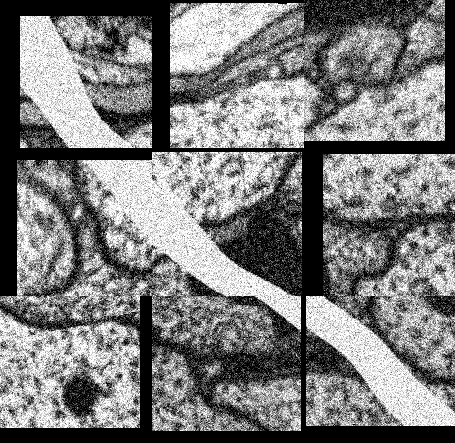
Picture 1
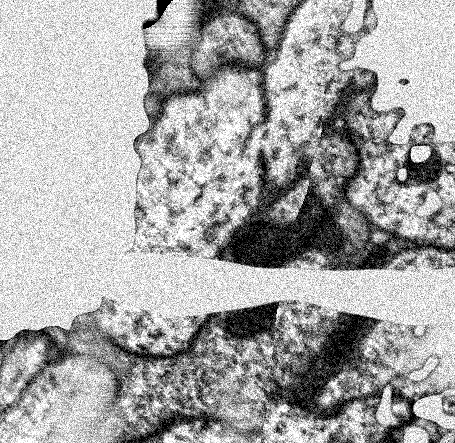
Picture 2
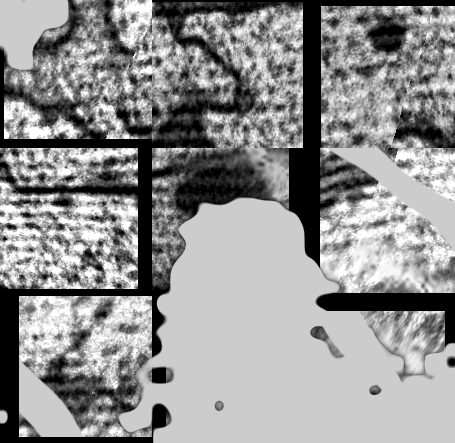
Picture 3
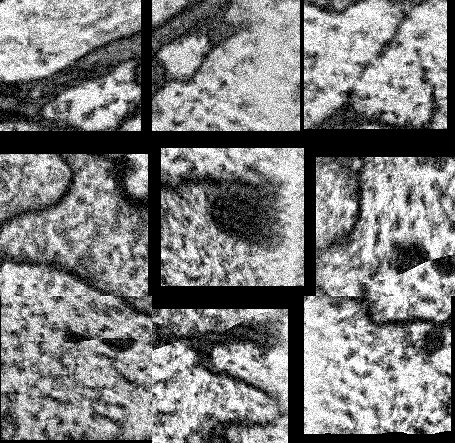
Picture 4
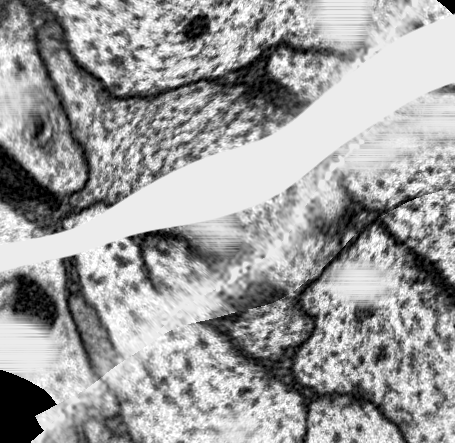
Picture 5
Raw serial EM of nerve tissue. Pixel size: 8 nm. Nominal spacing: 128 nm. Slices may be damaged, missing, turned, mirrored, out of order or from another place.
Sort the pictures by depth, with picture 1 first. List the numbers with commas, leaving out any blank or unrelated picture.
1, 2, 3, 4, 5

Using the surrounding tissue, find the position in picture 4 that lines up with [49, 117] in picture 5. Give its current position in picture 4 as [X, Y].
[6, 190]

